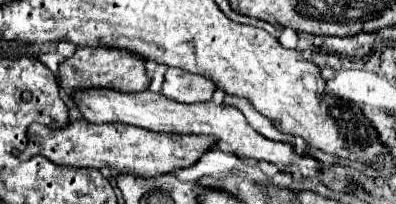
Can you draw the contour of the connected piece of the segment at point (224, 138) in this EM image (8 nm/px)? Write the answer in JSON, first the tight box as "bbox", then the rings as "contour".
{"bbox":[73,88,319,176],"contour":[[[87,88],[87,90],[75,90],[73,102],[81,110],[81,116],[87,122],[93,124],[105,124],[105,122],[121,122],[139,126],[153,132],[173,132],[173,134],[209,134],[217,138],[215,148],[223,152],[233,152],[243,160],[249,162],[271,162],[279,166],[281,170],[293,172],[299,170],[303,176],[317,176],[319,174],[319,162],[309,156],[295,154],[293,146],[265,140],[259,132],[253,132],[249,128],[249,122],[237,108],[227,108],[225,104],[217,106],[213,102],[197,102],[197,104],[177,104],[175,100],[169,100],[155,92],[117,92],[113,88]]]}

